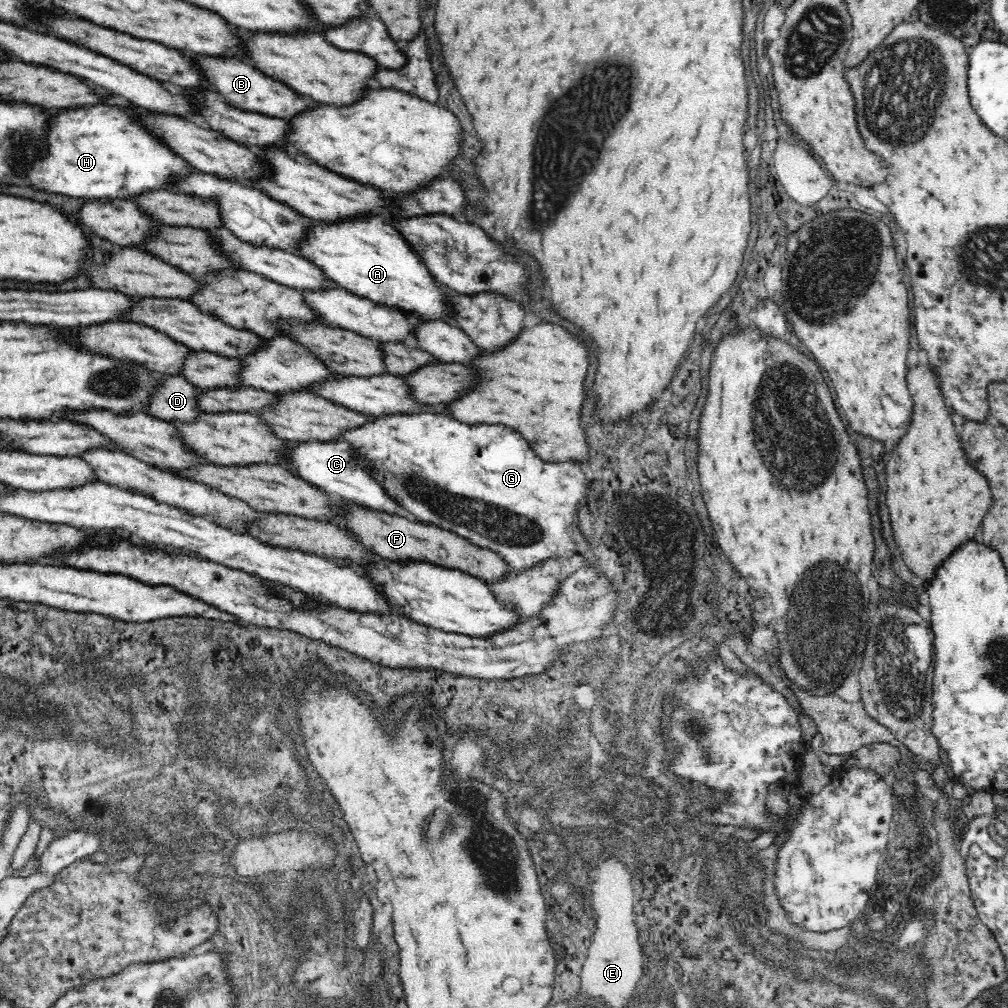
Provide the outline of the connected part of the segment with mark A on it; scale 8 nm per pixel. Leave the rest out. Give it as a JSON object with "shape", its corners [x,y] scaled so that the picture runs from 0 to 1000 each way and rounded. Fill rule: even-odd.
{"shape":[[[369,214],[367,218],[363,216],[363,218],[339,219],[336,223],[335,221],[327,223],[327,221],[314,220],[310,223],[296,253],[314,262],[334,284],[343,287],[350,293],[360,294],[372,301],[391,305],[410,317],[449,320],[447,300],[450,296],[450,290],[438,283],[429,274],[419,253],[411,248],[404,238],[401,238],[394,225],[391,222],[383,222],[379,218],[375,214]]]}

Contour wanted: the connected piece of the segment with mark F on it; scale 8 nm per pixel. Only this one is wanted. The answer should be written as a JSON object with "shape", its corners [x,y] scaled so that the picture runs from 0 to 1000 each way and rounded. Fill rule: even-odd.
{"shape":[[[343,497],[340,511],[335,516],[331,516],[331,519],[344,524],[363,544],[384,558],[431,560],[436,563],[460,567],[479,575],[484,580],[486,577],[502,575],[506,571],[506,567],[511,566],[494,549],[485,544],[476,544],[465,536],[435,524],[433,521],[408,518],[397,511],[368,507],[363,503],[353,501],[353,499]]]}

